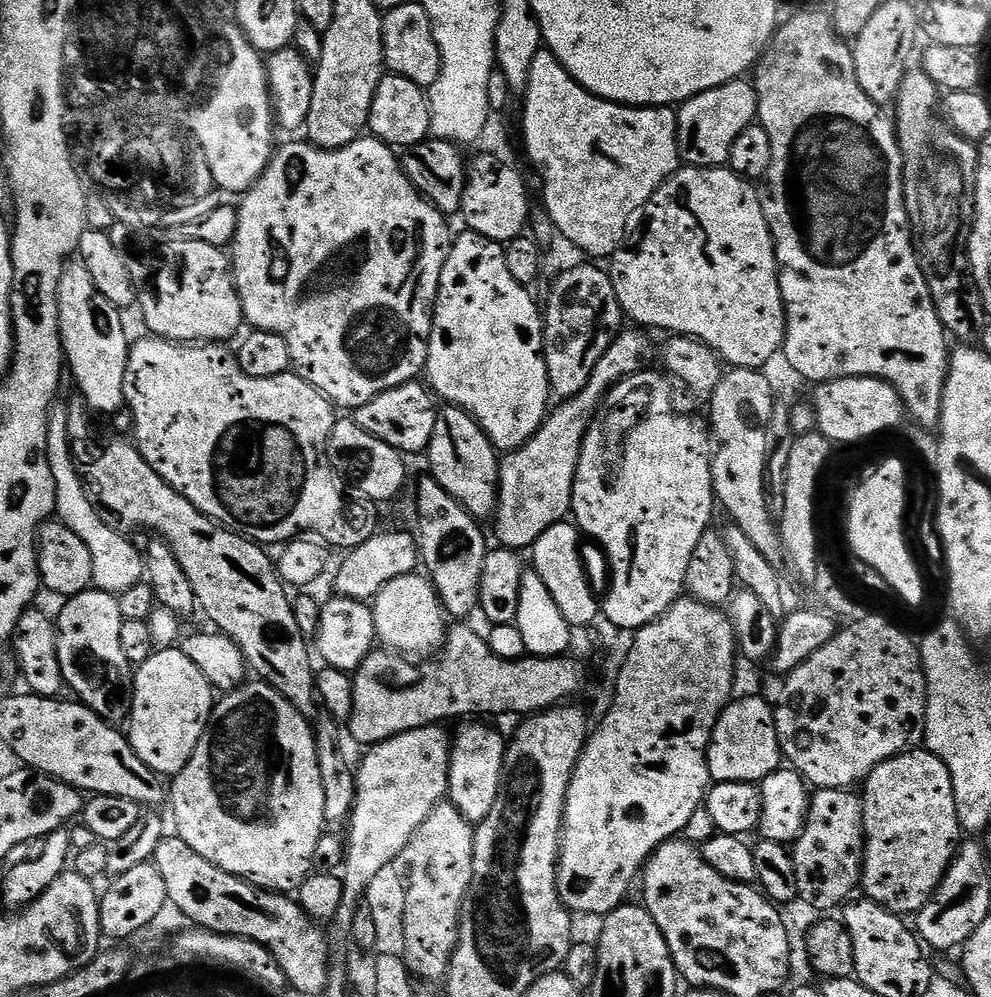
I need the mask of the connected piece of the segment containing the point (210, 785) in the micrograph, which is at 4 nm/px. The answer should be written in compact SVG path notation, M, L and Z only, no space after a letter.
M245 682L239 688L233 688L227 694L215 701L212 710L212 719L208 722L208 728L202 734L190 762L186 762L184 769L177 774L170 784L170 804L172 800L172 816L176 819L175 831L206 862L218 866L223 872L231 876L239 876L269 892L281 894L295 893L302 882L310 875L314 868L314 850L318 850L318 842L326 835L324 815L326 814L326 798L322 794L322 770L318 770L318 754L316 753L316 733L309 717L304 716L294 705L278 690L274 690L269 684L263 682Z

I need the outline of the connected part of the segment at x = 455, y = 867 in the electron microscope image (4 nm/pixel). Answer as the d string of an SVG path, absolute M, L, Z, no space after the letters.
M443 800L438 806L431 811L431 814L426 818L426 822L422 822L422 826L418 826L418 830L414 834L414 838L410 838L410 842L406 842L406 846L402 850L402 854L398 854L396 859L396 868L401 876L401 882L405 886L406 908L405 908L405 952L402 957L405 964L408 966L408 971L413 977L424 980L440 980L443 981L448 974L448 964L452 960L452 951L456 949L456 943L460 937L460 908L464 904L464 899L468 893L468 887L472 881L472 871L474 870L474 828L468 823L468 820L462 818L461 812L453 806L451 801Z

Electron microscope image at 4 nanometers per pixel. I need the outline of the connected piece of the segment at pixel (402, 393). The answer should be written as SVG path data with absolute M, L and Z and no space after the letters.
M420 382L403 384L378 394L366 406L355 409L356 424L362 426L366 434L374 434L374 438L382 438L382 442L394 446L402 454L427 453L428 443L434 434L438 404L433 393L423 383L421 384Z

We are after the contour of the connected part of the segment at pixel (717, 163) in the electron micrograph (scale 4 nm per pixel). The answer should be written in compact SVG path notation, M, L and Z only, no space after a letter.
M747 79L731 80L714 90L706 90L679 105L676 118L676 141L685 165L719 168L727 165L734 138L757 119L756 89Z

